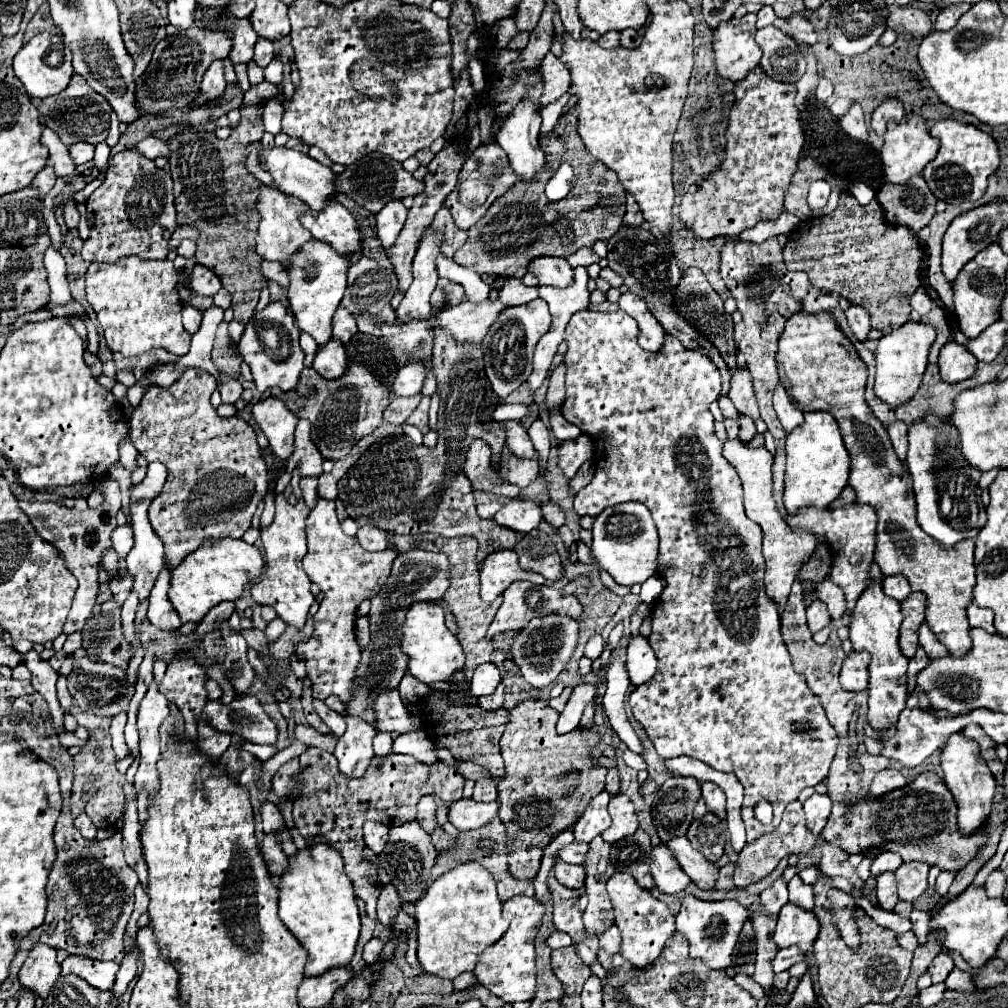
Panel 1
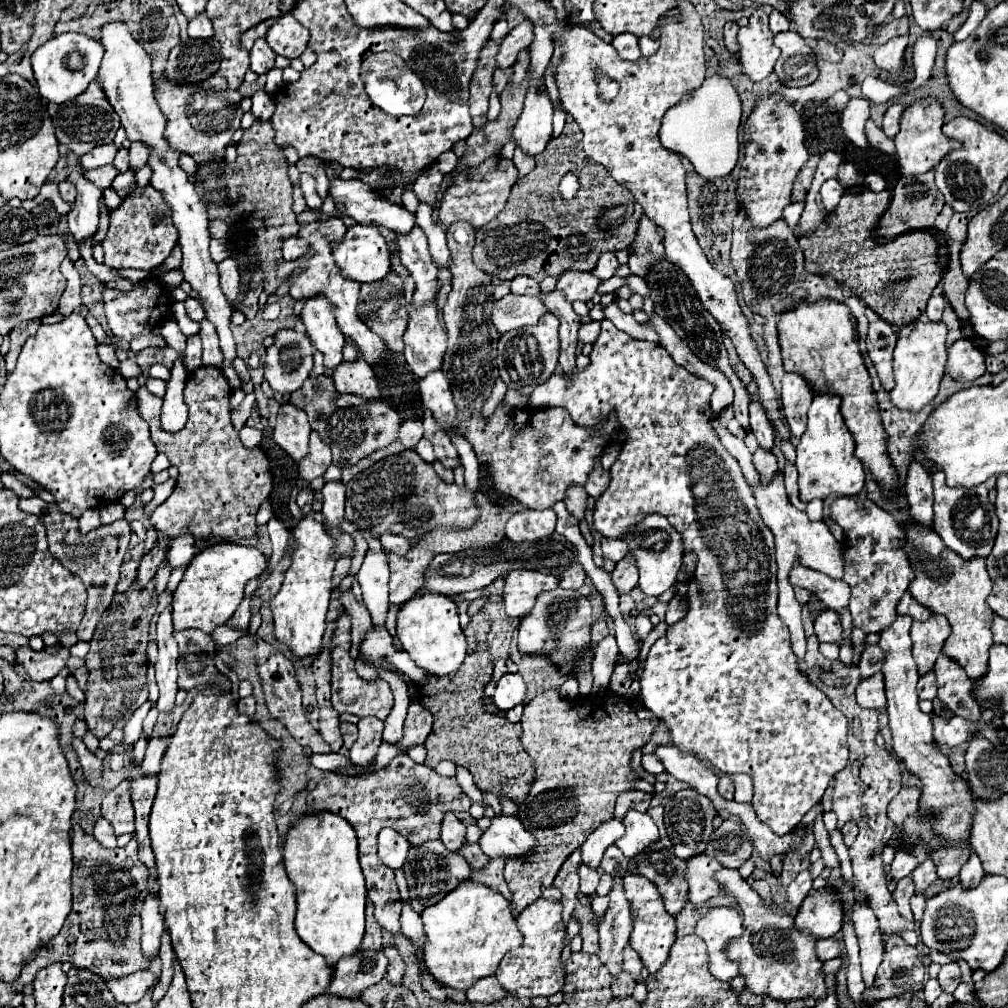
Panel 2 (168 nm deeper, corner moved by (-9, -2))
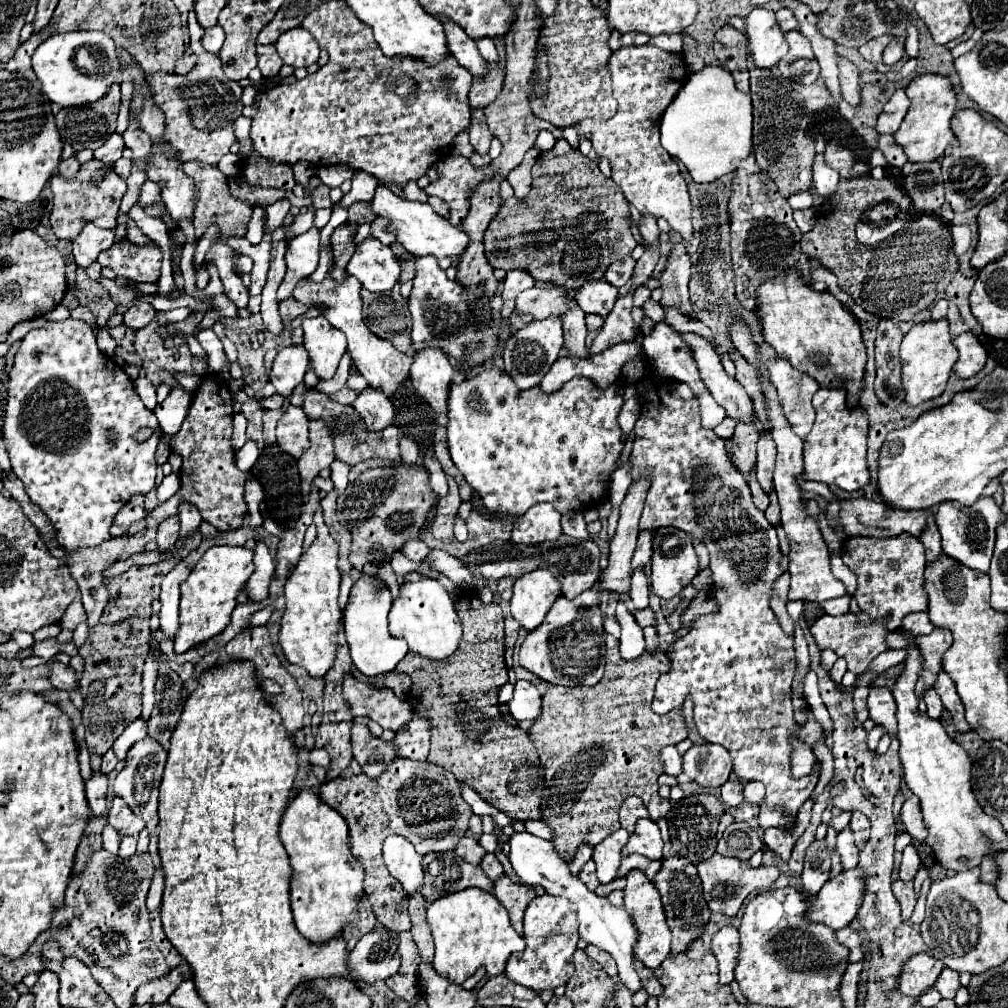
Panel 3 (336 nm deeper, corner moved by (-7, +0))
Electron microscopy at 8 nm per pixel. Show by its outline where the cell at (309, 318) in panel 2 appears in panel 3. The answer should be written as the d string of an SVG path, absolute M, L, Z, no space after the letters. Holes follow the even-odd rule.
M324 317L304 319L304 347L318 379L332 379L342 355L346 353L346 337L334 329Z

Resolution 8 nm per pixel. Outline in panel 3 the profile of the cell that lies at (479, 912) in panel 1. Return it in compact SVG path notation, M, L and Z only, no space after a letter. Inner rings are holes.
M464 889L436 899L428 903L426 917L436 945L432 967L456 985L462 985L482 965L486 967L488 977L504 973L508 957L526 947L524 937L520 937L510 925L508 911L502 903L482 889Z

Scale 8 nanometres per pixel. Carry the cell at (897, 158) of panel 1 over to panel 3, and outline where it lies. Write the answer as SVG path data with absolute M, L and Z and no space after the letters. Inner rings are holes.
M938 73L918 75L906 87L906 95L910 99L910 109L894 135L896 143L904 149L908 161L912 163L926 163L944 157L944 149L948 145L956 145L956 135L950 129L950 121L956 111L956 95L948 77Z

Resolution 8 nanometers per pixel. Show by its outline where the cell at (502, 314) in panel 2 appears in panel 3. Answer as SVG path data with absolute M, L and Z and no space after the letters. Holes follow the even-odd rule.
M532 287L518 295L516 311L530 313L534 319L546 319L550 315L564 315L572 305L576 305L576 299L566 289Z

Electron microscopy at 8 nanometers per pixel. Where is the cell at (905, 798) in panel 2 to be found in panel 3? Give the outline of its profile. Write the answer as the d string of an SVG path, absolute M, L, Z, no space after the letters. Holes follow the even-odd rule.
M912 795L910 799L904 801L902 811L900 811L900 819L902 819L906 831L916 841L924 841L928 837L928 831L926 831L926 825L922 821L922 813L920 813L920 799L916 795Z

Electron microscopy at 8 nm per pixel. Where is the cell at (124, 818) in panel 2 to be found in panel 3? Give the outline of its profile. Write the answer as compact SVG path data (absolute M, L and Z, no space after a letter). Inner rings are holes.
M112 797L110 811L108 811L108 823L120 833L120 835L138 835L146 825L140 817L132 813L132 809L124 803L120 797Z

